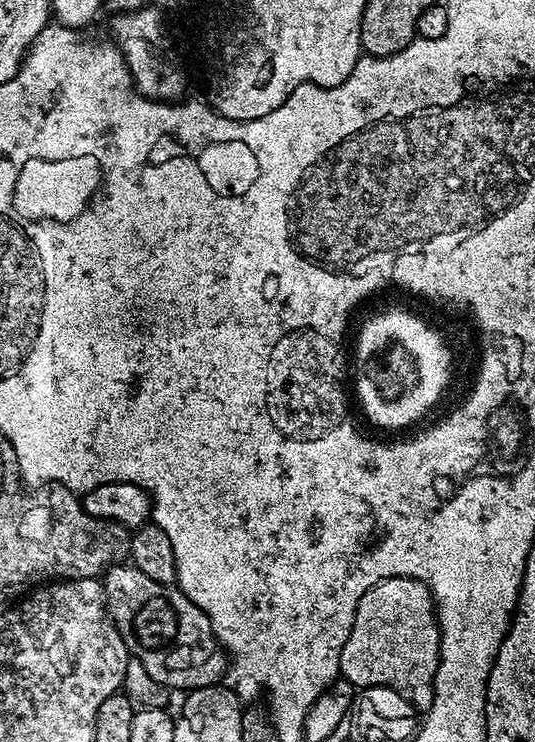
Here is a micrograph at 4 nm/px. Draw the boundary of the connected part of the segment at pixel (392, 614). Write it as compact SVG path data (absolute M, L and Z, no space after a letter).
M389 580L364 597L360 604L355 629L351 639L340 651L340 673L353 687L380 685L392 689L393 692L414 701L415 705L427 707L428 702L436 698L435 670L442 661L437 647L440 625L436 615L435 600L432 592L421 580Z

